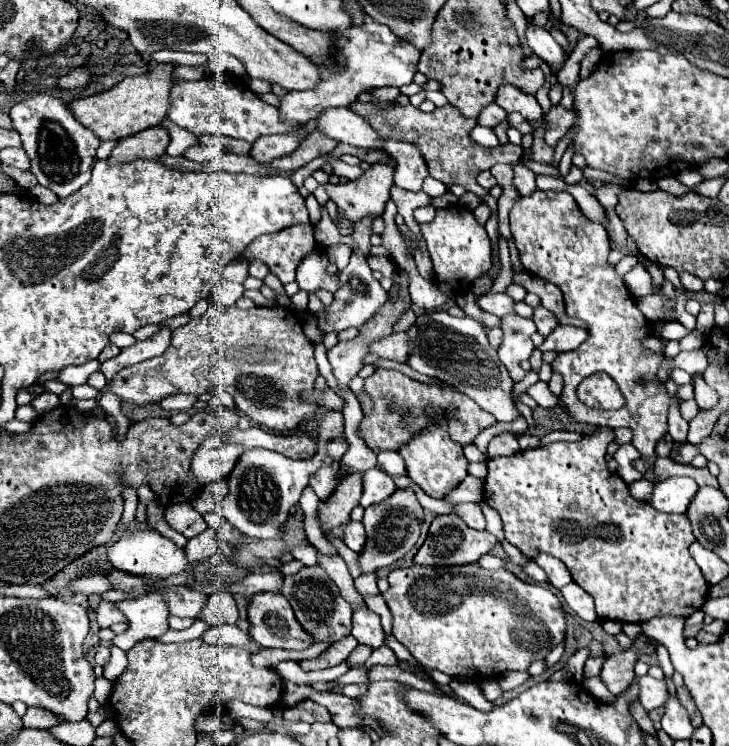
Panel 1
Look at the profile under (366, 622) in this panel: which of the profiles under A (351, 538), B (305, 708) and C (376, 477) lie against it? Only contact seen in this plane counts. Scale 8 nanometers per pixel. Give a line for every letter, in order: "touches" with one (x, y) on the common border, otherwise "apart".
A: apart
B: apart
C: apart

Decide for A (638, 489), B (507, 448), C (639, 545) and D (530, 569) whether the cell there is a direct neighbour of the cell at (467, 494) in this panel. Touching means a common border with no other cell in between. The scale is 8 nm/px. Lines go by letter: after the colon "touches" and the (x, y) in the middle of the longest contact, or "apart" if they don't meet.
A: apart
B: apart
C: touches (484, 491)
D: apart

